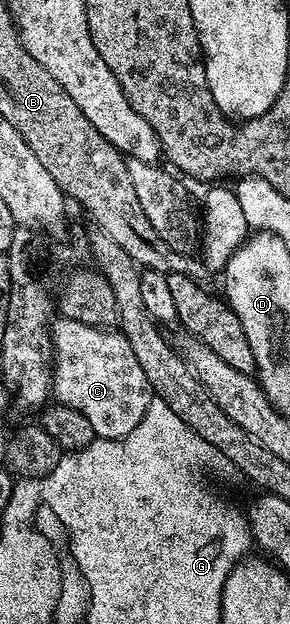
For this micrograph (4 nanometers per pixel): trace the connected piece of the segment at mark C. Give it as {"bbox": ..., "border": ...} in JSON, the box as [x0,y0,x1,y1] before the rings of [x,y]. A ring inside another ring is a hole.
{"bbox":[51,317,151,439],"border":[[[62,317],[52,324],[51,336],[52,398],[60,406],[83,413],[102,439],[131,433],[147,413],[151,388],[127,337],[117,329],[92,327]]]}

